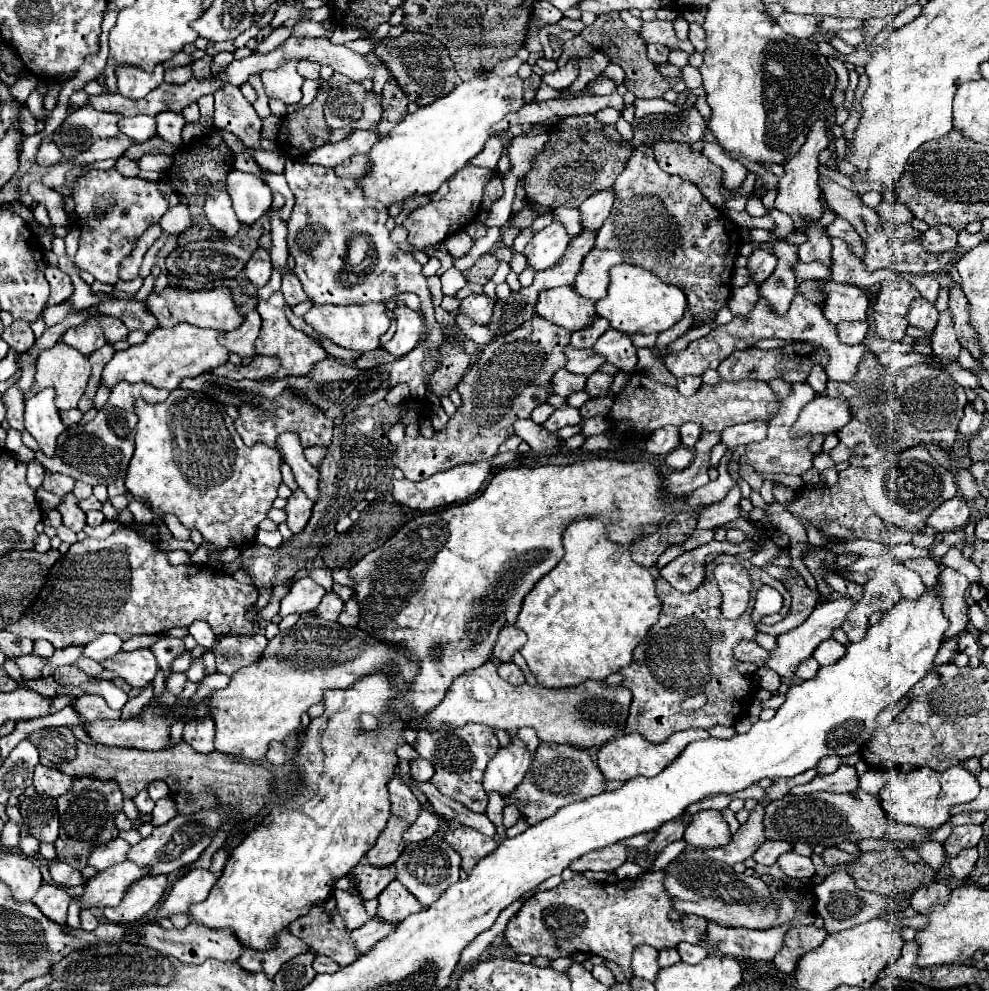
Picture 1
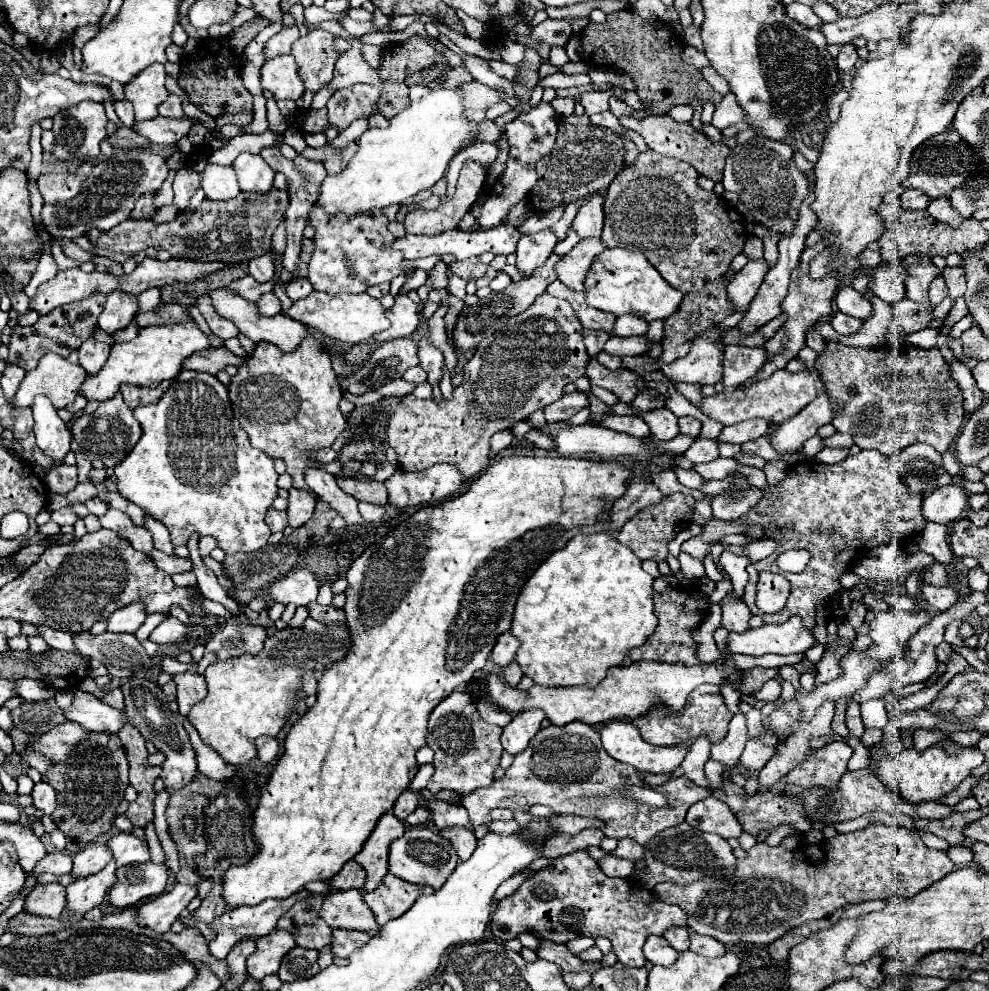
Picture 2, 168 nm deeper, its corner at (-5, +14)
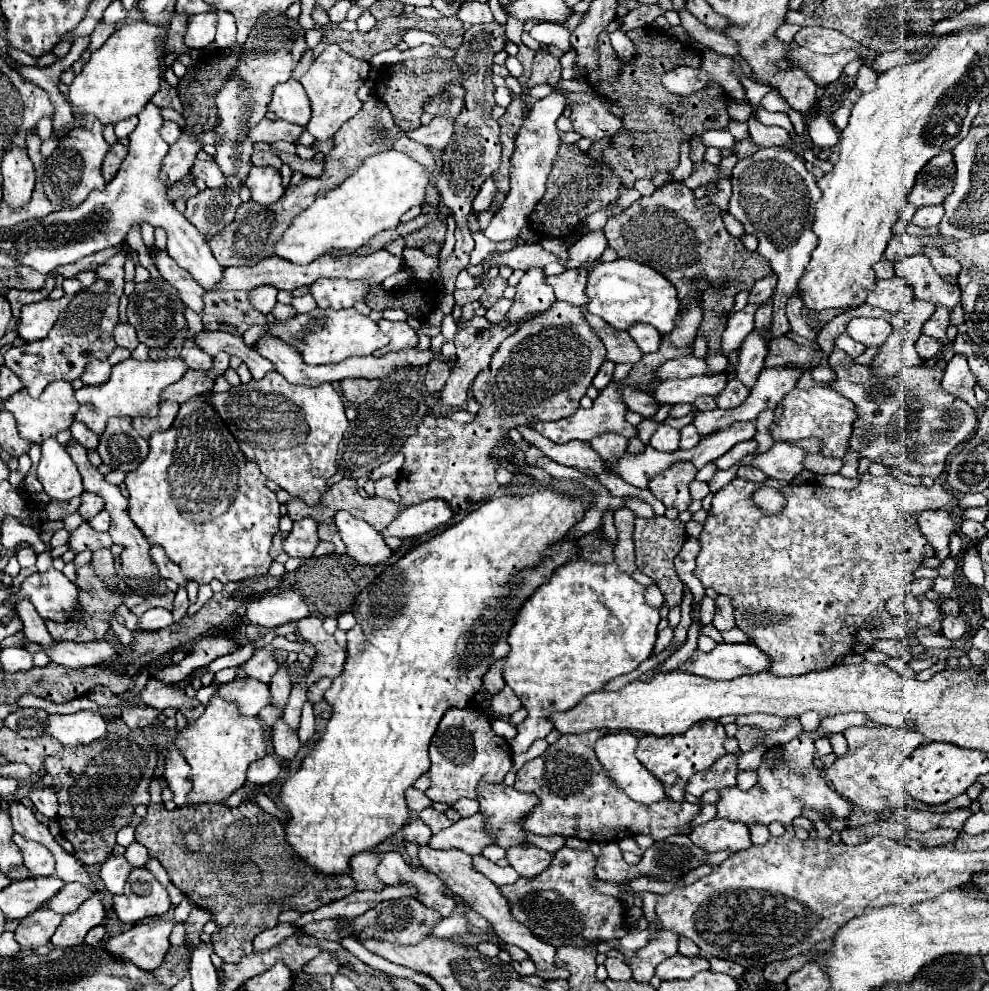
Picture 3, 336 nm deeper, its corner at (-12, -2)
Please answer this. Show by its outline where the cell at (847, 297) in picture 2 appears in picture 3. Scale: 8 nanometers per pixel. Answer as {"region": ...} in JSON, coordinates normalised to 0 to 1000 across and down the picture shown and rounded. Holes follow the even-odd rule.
{"region":[[[861,321],[855,335],[876,351],[892,349],[900,339],[900,325],[896,325],[894,321]]]}

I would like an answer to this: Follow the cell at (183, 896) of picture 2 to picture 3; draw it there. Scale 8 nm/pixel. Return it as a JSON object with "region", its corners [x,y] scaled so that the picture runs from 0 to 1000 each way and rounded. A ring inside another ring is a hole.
{"region":[[[160,926],[150,932],[135,934],[129,940],[113,945],[107,951],[107,959],[121,969],[129,969],[140,977],[146,977],[146,981],[154,981],[164,973],[166,963],[172,957],[170,945],[176,932],[176,928]]]}

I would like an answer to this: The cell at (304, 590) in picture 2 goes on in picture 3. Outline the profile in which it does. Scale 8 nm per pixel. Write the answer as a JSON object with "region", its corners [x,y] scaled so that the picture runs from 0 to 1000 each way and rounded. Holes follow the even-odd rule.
{"region":[[[283,597],[283,599],[269,599],[265,603],[255,605],[249,612],[249,622],[255,630],[267,634],[279,634],[283,630],[299,628],[313,622],[313,614],[303,599]]]}

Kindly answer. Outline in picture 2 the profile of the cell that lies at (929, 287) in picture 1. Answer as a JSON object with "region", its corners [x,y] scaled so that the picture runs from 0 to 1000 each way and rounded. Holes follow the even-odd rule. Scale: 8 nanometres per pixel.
{"region":[[[949,276],[949,279],[943,283],[943,287],[941,287],[939,303],[941,303],[941,307],[943,307],[943,309],[947,309],[956,299],[958,299],[958,287],[956,287],[953,276]]]}

